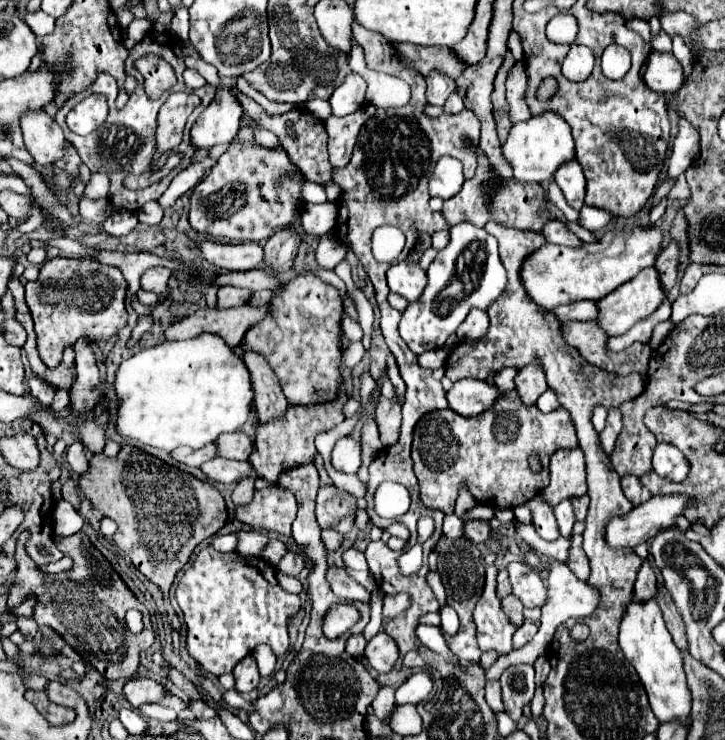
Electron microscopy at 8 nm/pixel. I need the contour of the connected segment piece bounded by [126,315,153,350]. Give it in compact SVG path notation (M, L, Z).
M139 315L139 317L137 317L137 325L135 325L131 338L126 343L126 347L129 350L135 349L143 333L149 331L151 327L153 327L153 315Z

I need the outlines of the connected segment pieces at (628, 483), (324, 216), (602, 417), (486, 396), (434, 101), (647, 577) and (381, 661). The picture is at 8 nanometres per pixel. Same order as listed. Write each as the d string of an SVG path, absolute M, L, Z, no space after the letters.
M633 475L621 477L621 489L633 506L641 505L652 497L650 491Z
M305 203L301 225L307 235L323 235L331 231L337 223L337 205L333 203Z
M597 405L595 411L593 411L593 427L598 434L603 431L603 427L606 425L606 419L607 409L602 405Z
M461 379L447 391L449 409L463 417L475 417L483 413L493 405L497 397L499 391L495 389L495 385L479 379Z
M431 73L429 77L427 77L427 101L429 101L429 105L439 105L439 107L443 107L445 105L445 101L447 101L447 97L455 91L457 87L455 87L455 81L453 79L449 79L449 77L445 77L445 75L441 75L441 73Z
M643 561L643 567L637 575L637 581L635 581L635 595L639 599L649 599L653 597L657 591L657 585L655 585L655 573L649 565L649 561Z
M381 629L369 643L365 649L365 655L369 659L369 663L373 665L373 669L379 675L389 673L395 667L395 661L399 659L399 647L397 643Z

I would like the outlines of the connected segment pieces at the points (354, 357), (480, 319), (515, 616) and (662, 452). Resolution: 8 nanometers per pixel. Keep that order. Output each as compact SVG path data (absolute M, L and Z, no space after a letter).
M356 342L356 347L353 351L352 345L349 345L349 347L345 350L343 350L343 356L342 356L342 365L348 368L353 368L356 366L361 359L363 358L365 354L364 346L361 342Z
M471 309L467 319L459 325L459 337L465 341L479 341L481 337L485 337L489 329L489 317L487 311L479 311L479 309Z
M507 595L507 597L503 599L503 609L507 609L505 613L509 615L509 619L511 619L515 625L523 623L523 603L521 603L515 595Z
M657 443L653 451L653 469L657 471L657 475L675 483L681 483L689 473L687 459L677 447L671 447L667 443Z

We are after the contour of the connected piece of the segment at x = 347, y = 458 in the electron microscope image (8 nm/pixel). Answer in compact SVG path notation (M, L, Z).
M351 435L339 437L331 453L331 465L337 471L355 475L361 467L361 443L355 441Z

